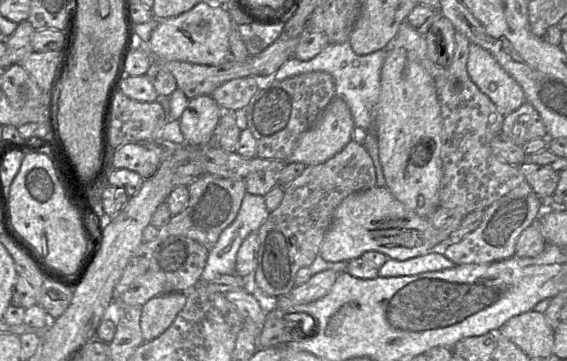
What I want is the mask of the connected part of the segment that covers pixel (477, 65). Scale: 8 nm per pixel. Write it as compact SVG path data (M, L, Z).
M474 43L469 45L467 72L480 91L504 116L514 112L527 101L517 81L489 51Z

